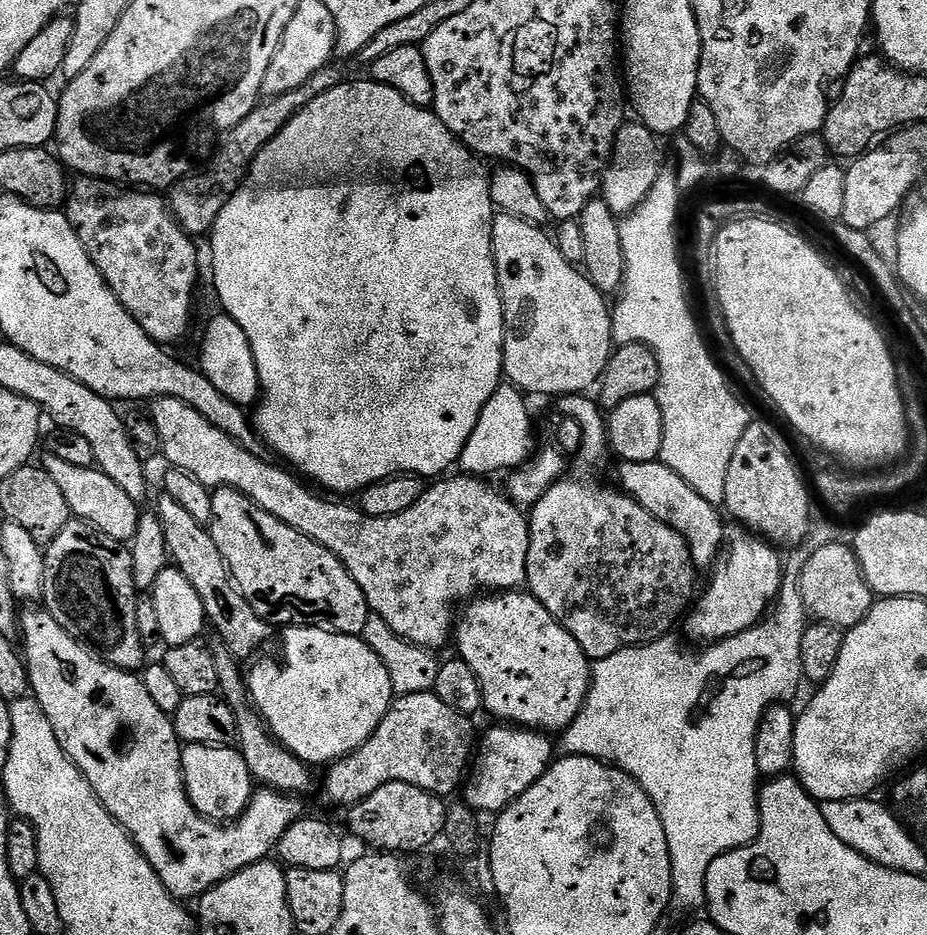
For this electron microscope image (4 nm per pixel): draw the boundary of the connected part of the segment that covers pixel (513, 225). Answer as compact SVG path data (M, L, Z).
M503 214L497 215L492 221L492 253L494 254L498 286L500 287L502 306L504 307L504 376L507 383L511 387L519 388L521 393L527 394L529 397L552 396L551 398L559 398L575 392L587 393L589 391L588 387L591 384L593 387L603 376L608 360L614 351L612 314L610 304L604 301L607 300L605 293L599 292L577 265L566 262L566 258L562 258L562 250L558 250L555 239L549 233L547 236L544 231L543 227L526 222L522 218L514 218Z

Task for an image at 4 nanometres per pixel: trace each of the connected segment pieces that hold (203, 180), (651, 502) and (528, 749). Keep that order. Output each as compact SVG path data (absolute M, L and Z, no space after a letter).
M329 66L318 70L302 86L290 90L286 94L265 99L257 104L238 126L234 126L230 131L223 133L219 137L220 145L216 148L216 157L212 160L212 165L205 172L189 174L184 179L173 184L166 192L166 203L172 216L180 224L181 230L187 232L193 238L207 237L212 231L214 222L218 214L222 214L222 206L230 202L230 198L244 183L244 177L248 175L248 169L253 158L264 149L269 142L274 139L289 120L293 120L296 115L316 96L326 94L326 90L334 90L334 86L345 83L346 76L336 69L336 66Z
M659 460L621 463L619 467L618 484L626 495L635 498L650 514L654 514L654 518L666 522L675 532L682 534L692 555L692 563L697 569L711 569L726 544L726 523L724 524L725 517L721 509L706 502L706 498L702 498L702 494L698 494L694 486L678 478L678 474L670 470L670 466L660 463Z
M505 724L495 726L481 737L463 796L465 803L481 813L505 810L542 776L554 758L553 741L551 744L545 733Z

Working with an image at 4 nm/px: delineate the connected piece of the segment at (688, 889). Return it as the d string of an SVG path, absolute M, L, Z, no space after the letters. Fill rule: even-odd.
M795 587L783 589L779 597L780 609L769 615L763 622L757 623L750 630L742 634L729 634L725 640L709 643L700 653L687 652L678 641L673 638L656 640L653 644L641 644L639 648L623 648L618 654L610 654L610 658L597 660L592 664L592 681L588 687L588 697L584 699L582 710L578 718L569 728L564 729L558 740L558 748L564 756L585 756L595 760L603 760L630 774L646 790L650 802L654 802L654 810L658 810L658 818L662 818L662 830L666 830L666 846L670 850L672 863L672 902L671 907L681 908L688 912L691 908L705 907L706 901L706 870L710 870L710 862L735 848L745 848L755 840L760 833L760 798L758 789L762 784L762 777L758 770L756 757L756 735L758 726L762 722L762 714L771 704L791 705L796 691L802 685L804 671L800 665L800 651L802 650L802 634L810 623L810 617L800 602L800 591Z

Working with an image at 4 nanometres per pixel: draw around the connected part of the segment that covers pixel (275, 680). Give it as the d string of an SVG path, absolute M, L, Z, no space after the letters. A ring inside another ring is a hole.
M286 628L283 629L282 635L284 635L284 657L281 658L280 664L276 660L257 659L255 661L257 664L249 671L247 669L246 687L252 706L260 713L264 723L268 725L269 733L276 737L276 741L282 747L288 748L290 754L294 754L301 762L309 766L317 766L316 764L327 766L332 761L340 760L344 756L349 756L354 750L358 750L367 742L370 734L374 734L374 730L378 730L382 718L394 704L390 674L386 674L386 666L382 662L382 658L378 658L378 654L374 654L374 650L370 650L370 646L359 636L339 636L337 632L327 632L321 628Z

